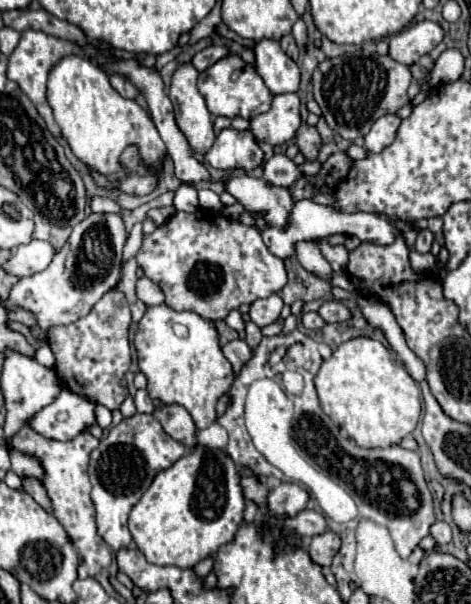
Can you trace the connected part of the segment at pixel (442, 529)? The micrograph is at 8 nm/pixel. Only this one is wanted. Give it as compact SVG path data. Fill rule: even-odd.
M435 522L431 526L431 536L437 540L439 546L449 544L451 542L451 528L449 528L449 524L447 522Z

